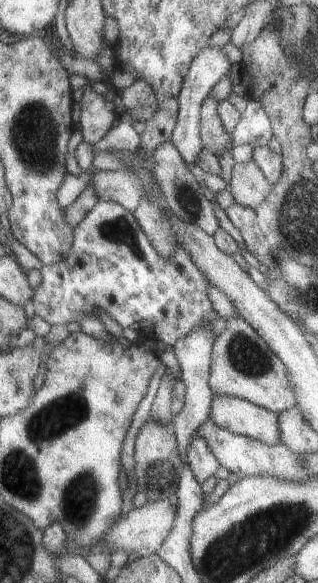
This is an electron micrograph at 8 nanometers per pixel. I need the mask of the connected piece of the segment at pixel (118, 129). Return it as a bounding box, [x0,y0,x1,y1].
[92,119,142,157]

